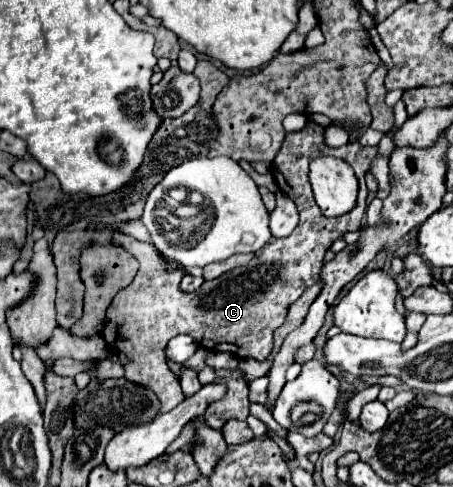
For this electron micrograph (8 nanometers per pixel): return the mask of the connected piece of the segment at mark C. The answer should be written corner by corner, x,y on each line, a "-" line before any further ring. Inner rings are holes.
308,123
302,131
288,133
280,153
272,163
272,173
278,187
296,203
300,213
300,225
282,239
270,239
248,265
236,267
214,281
204,281
194,293
184,293
180,289
180,269
168,269
162,255
156,251
152,243
138,241
124,233
108,233
108,231
60,231
52,245
52,257
58,267
58,295
56,295
56,321
62,327
72,327
82,317
82,299
84,299
84,283
80,279
80,251
90,245
116,245
134,255
140,263
140,269
134,281
114,295
104,321
100,335
106,345
118,353
128,357
124,365
126,379
150,387
160,403
162,413
174,409
182,399
180,387
156,387
156,383
166,383
172,377
164,347
166,343
180,335
192,335
200,347
208,351
228,351
238,353
238,357
266,359
272,351
272,335
284,323
288,307
308,289
312,283
320,281
320,269
324,265
324,253
332,245
334,239
342,237
346,231
358,231
362,223
362,215
366,211
368,189
364,183
364,173
370,169
370,161
376,155
376,147
362,147
360,143
348,143
340,149
330,149
324,145
322,137
324,127
316,123
-
332,155
340,157
356,171
360,191
356,207
340,217
328,219
320,213
314,203
310,181
308,181
308,163
314,157

